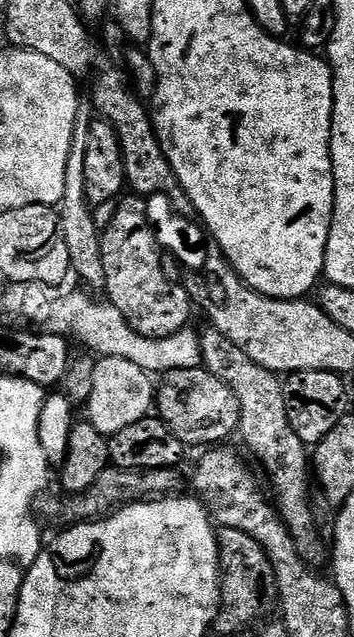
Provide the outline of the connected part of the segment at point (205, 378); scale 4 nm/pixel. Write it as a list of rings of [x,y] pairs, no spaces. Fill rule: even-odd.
[[[193,367],[192,369],[172,369],[161,376],[156,387],[156,415],[163,423],[180,437],[180,441],[187,448],[209,448],[211,445],[221,444],[230,434],[235,434],[240,425],[240,401],[236,401],[236,393],[220,377],[212,377],[212,373],[205,367]]]

